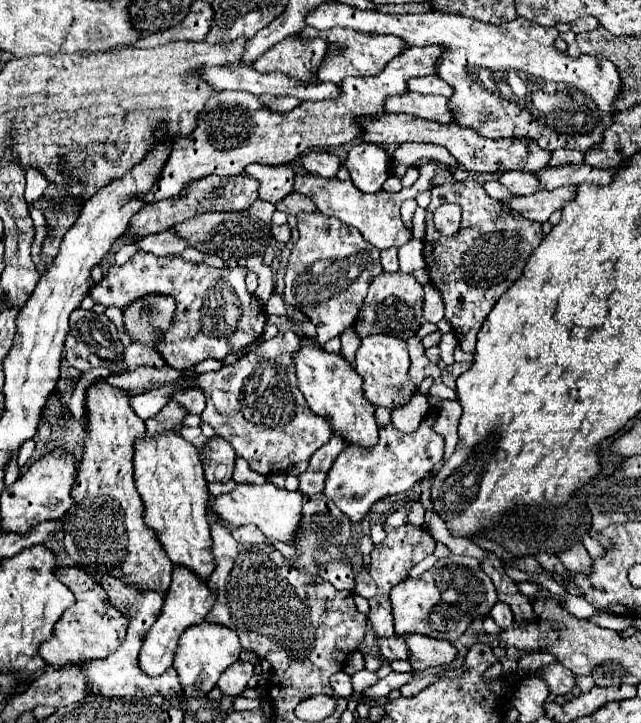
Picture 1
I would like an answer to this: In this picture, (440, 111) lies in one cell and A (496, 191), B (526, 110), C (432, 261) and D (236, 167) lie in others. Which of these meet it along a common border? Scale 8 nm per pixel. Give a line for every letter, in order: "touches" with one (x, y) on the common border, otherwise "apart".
A: apart
B: touches (450, 110)
C: apart
D: touches (392, 95)

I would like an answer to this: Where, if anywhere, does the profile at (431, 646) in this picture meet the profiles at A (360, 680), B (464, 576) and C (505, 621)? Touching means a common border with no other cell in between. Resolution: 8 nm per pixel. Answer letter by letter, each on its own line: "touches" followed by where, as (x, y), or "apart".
A: apart
B: touches (428, 636)
C: apart

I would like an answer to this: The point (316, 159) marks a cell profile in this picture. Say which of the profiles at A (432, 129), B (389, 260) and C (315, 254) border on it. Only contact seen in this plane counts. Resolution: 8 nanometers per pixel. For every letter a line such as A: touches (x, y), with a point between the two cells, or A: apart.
A: apart
B: apart
C: apart

